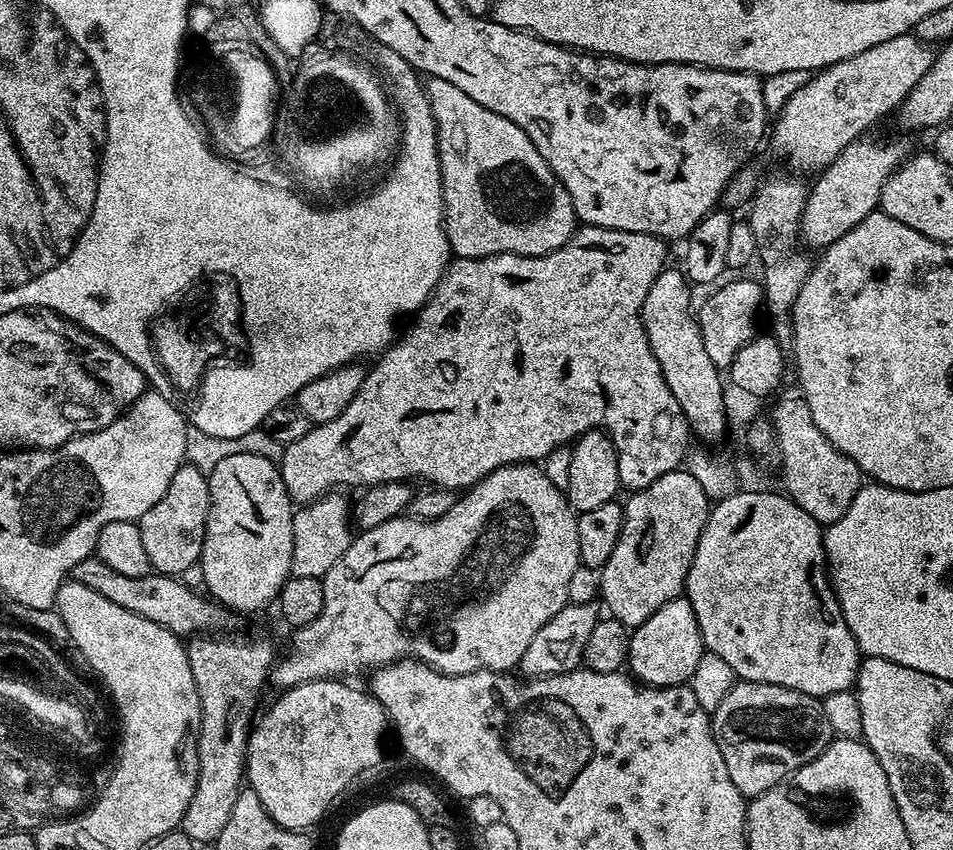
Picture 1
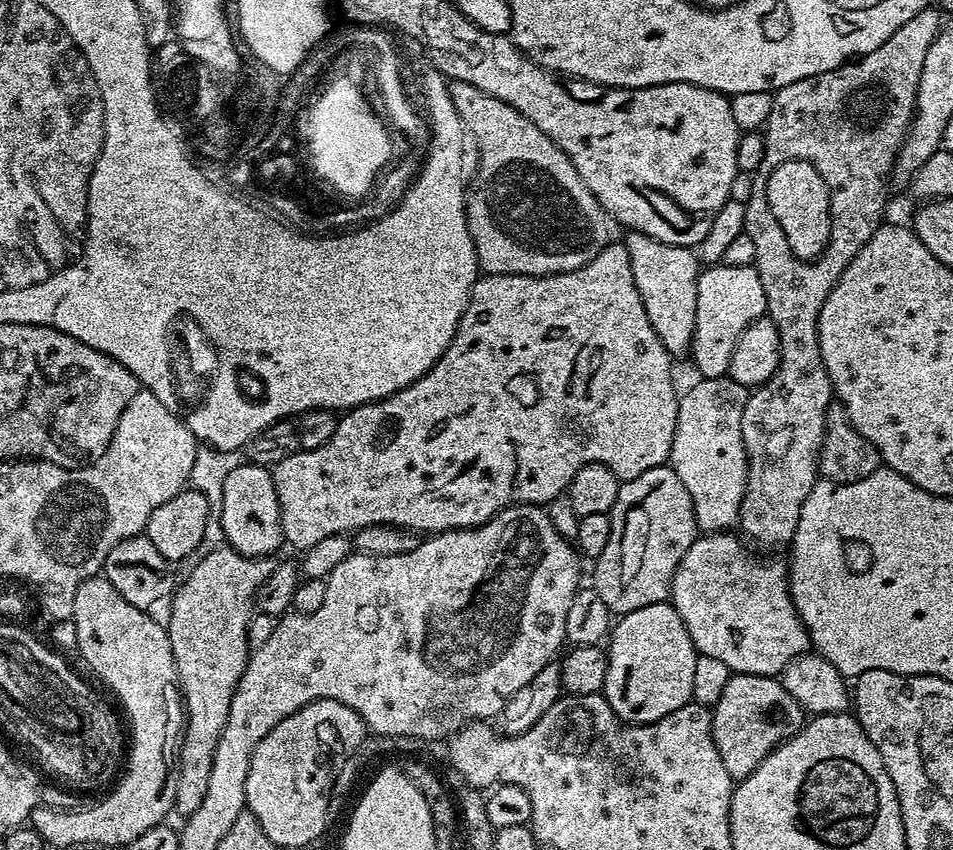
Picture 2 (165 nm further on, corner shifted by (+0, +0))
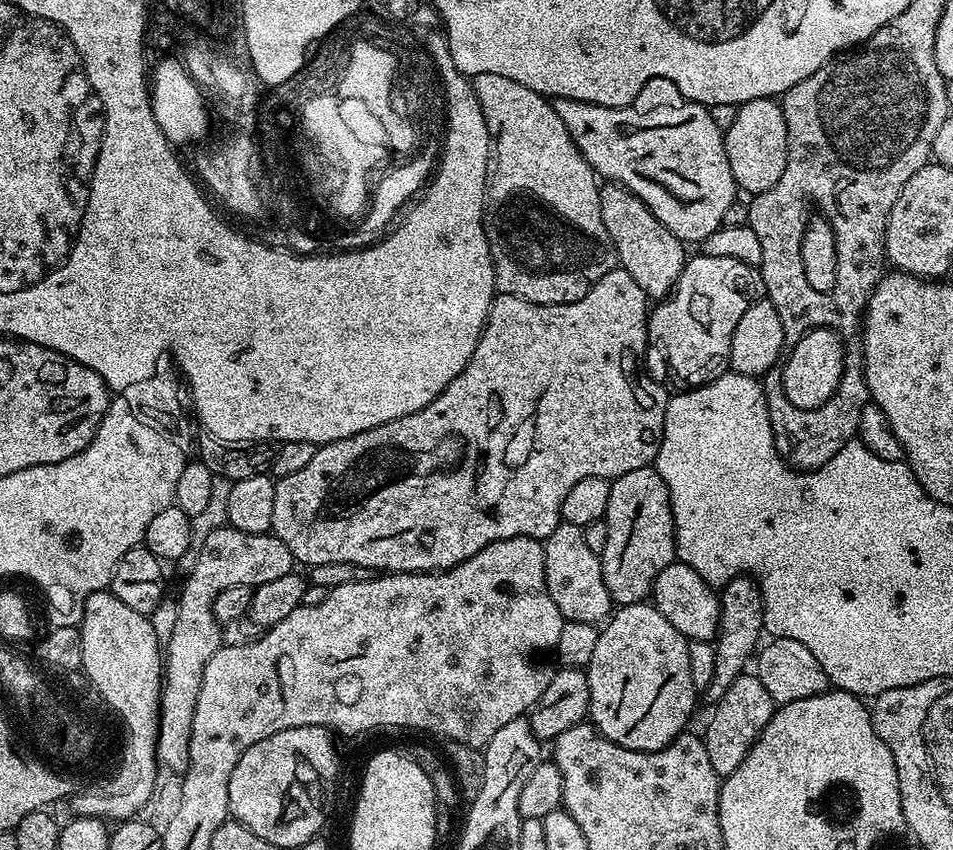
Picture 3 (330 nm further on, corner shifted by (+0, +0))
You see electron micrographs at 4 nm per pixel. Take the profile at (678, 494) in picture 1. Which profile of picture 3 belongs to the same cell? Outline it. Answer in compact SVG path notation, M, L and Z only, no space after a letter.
M652 466L630 470L626 474L617 476L611 481L611 486L610 506L604 515L604 519L608 522L606 550L599 556L602 574L617 605L639 604L651 597L652 587L658 574L662 574L662 570L666 570L666 566L670 566L677 559L676 527L672 517L670 494L666 482L662 482L662 474L658 474Z

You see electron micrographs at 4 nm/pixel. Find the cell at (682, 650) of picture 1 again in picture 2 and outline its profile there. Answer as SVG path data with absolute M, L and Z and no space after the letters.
M671 602L623 613L610 629L606 651L608 665L602 694L624 723L653 724L692 700L694 662L698 653Z

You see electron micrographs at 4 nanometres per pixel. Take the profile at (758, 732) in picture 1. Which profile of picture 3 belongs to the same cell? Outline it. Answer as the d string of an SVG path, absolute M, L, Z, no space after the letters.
M745 674L733 682L730 690L726 690L726 694L722 694L720 700L715 701L713 708L716 709L708 720L708 729L702 732L702 739L706 746L706 754L710 754L710 763L723 778L734 774L734 770L742 766L746 754L760 739L762 730L766 730L774 705L760 679L754 674Z

